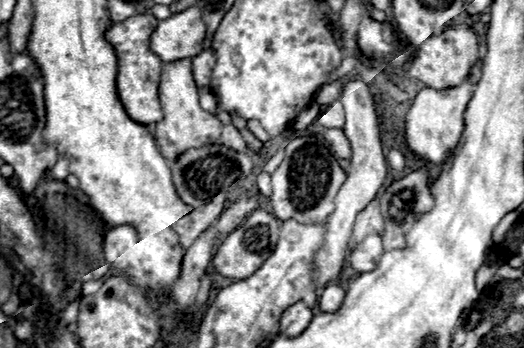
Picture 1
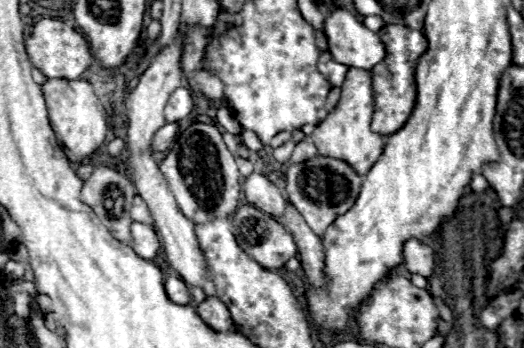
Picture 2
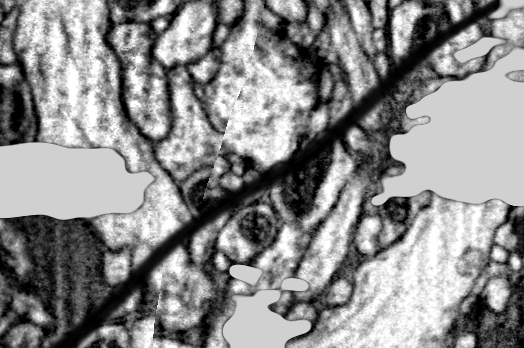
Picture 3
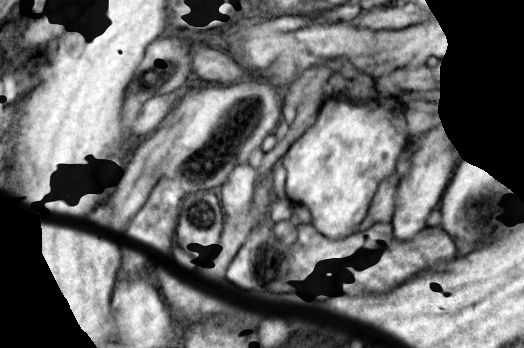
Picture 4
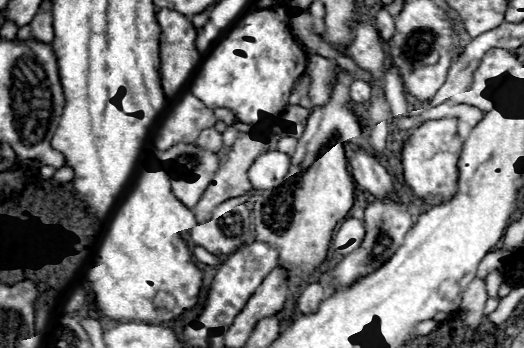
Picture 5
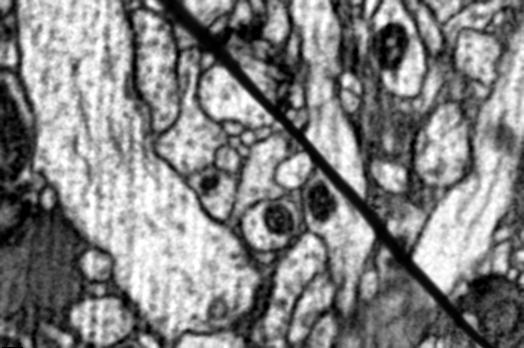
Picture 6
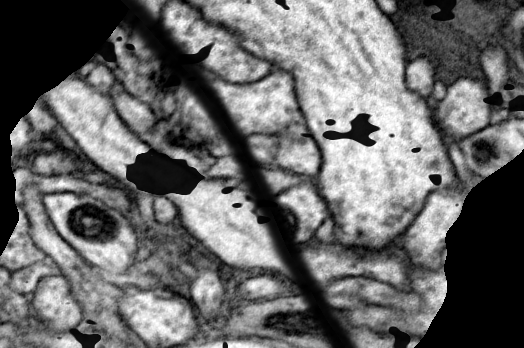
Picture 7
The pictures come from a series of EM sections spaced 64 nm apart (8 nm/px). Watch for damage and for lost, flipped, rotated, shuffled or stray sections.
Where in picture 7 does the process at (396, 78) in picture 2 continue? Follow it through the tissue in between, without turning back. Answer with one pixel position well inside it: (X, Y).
(197, 41)

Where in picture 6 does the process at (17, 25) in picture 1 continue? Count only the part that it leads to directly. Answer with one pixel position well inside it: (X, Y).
(6, 56)

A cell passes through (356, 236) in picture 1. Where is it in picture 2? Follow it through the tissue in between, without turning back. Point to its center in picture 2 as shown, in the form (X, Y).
(140, 211)

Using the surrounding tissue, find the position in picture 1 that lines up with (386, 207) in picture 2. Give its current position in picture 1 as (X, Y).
(150, 198)

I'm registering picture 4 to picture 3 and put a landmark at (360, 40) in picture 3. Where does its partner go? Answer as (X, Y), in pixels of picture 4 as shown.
(360, 27)

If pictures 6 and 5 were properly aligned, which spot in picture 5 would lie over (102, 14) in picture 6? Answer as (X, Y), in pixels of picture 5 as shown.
(135, 8)

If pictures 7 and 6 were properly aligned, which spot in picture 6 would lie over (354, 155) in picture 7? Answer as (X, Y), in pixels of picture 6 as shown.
(195, 244)

